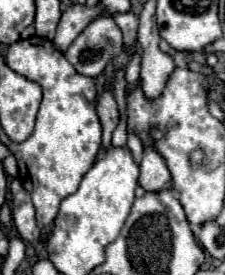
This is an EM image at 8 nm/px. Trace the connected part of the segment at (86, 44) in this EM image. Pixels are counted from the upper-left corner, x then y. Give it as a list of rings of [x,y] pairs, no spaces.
[[[114,16],[94,18],[64,52],[68,62],[86,76],[100,76],[106,64],[122,52],[122,32]]]

